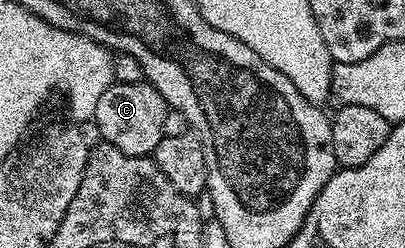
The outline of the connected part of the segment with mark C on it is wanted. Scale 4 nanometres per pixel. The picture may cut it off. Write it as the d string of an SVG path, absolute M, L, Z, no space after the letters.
M118 81L104 86L101 90L101 101L93 122L99 126L99 139L102 142L121 149L121 153L150 156L155 147L163 140L163 126L169 110L168 100L162 90L154 83L120 83Z

